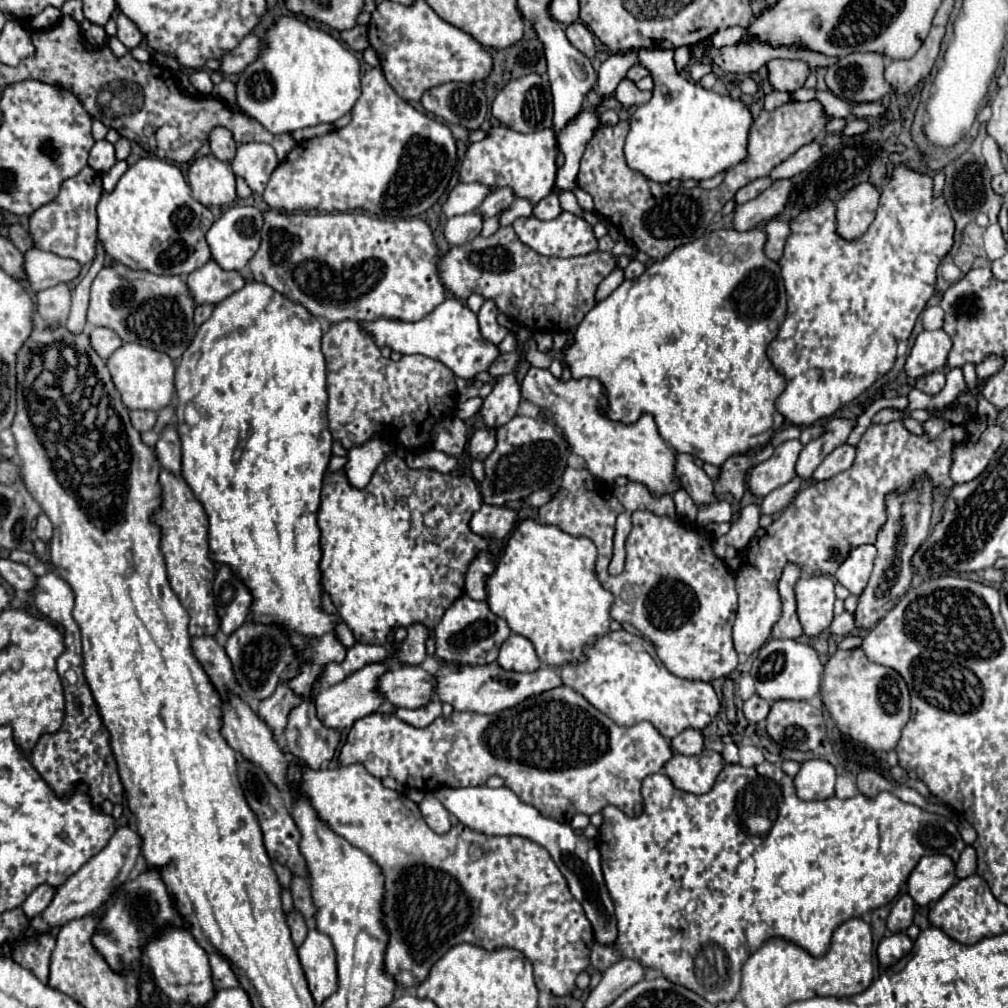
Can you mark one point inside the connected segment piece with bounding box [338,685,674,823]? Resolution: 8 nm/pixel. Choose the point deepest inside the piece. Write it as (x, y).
(557, 752)

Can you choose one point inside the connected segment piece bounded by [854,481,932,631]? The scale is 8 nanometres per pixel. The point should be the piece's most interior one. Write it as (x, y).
(908, 524)

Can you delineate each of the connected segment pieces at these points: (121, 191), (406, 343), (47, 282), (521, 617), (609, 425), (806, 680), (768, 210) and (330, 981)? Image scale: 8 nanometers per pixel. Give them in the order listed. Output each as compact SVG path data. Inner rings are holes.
M155 156L141 158L120 177L114 191L104 193L98 201L98 239L104 251L118 263L134 271L150 271L156 275L190 275L210 261L206 233L214 223L214 215L192 197L182 171L175 163Z
M454 297L446 299L432 313L414 323L380 317L376 321L360 321L360 327L374 337L374 343L380 349L390 347L400 355L426 355L444 363L456 377L462 379L472 379L476 373L486 371L488 365L500 355L498 347L480 335L476 313Z
M30 249L24 257L28 285L32 291L42 291L60 283L70 285L82 271L78 261L58 257L56 253L46 253L42 249Z
M534 519L520 521L506 541L504 553L492 575L486 579L486 593L490 609L502 617L512 633L518 633L532 641L540 661L560 667L570 661L584 661L582 647L604 637L610 627L612 593L606 591L594 571L596 545L588 537L574 537L558 529L556 525L542 525Z
M530 367L522 381L522 399L538 405L542 413L562 429L572 451L586 459L588 471L598 481L612 485L616 477L626 477L628 481L646 485L654 497L674 495L678 489L682 489L682 481L678 481L678 473L674 473L676 451L658 433L654 417L642 415L636 423L624 425L600 415L598 407L606 405L600 381L572 379L564 383L554 379L548 369Z
M770 639L758 651L758 657L752 663L750 675L756 681L756 693L770 703L782 701L782 699L810 701L820 691L822 669L824 667L822 667L816 651L810 645L804 645L804 643L792 641L792 639Z
M780 179L780 181L774 181L774 185L768 187L764 193L760 193L756 199L738 205L734 211L732 229L750 231L770 221L778 213L782 213L790 189L792 189L790 179Z
M310 929L304 943L298 947L298 957L308 979L310 993L316 1005L320 1005L336 991L336 953L330 937L318 929Z

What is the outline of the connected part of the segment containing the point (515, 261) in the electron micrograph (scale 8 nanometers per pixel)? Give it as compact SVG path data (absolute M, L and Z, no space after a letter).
M500 227L492 237L476 237L470 243L450 247L446 255L440 257L440 279L454 297L466 301L472 293L480 293L484 299L492 299L500 313L512 317L530 331L570 331L576 327L584 315L596 305L596 289L604 277L608 277L616 267L616 257L612 253L594 251L570 259L544 257L524 245L512 227Z

